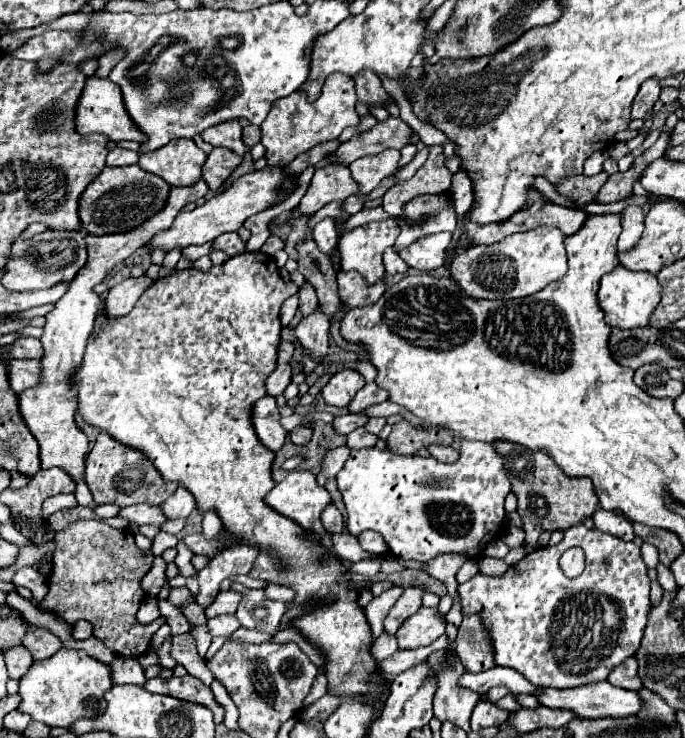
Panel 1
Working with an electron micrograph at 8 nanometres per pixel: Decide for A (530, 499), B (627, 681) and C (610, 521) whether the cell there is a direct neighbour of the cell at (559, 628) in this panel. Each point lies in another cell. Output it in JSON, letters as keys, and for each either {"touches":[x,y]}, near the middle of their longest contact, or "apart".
{"A":{"touches":[572,525]},"B":{"touches":[619,665]},"C":{"touches":[612,534]}}

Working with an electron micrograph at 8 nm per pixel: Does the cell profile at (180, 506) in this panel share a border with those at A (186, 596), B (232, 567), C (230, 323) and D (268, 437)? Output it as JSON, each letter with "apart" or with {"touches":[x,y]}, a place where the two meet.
{"A":"apart","B":"apart","C":{"touches":[191,494]},"D":"apart"}

